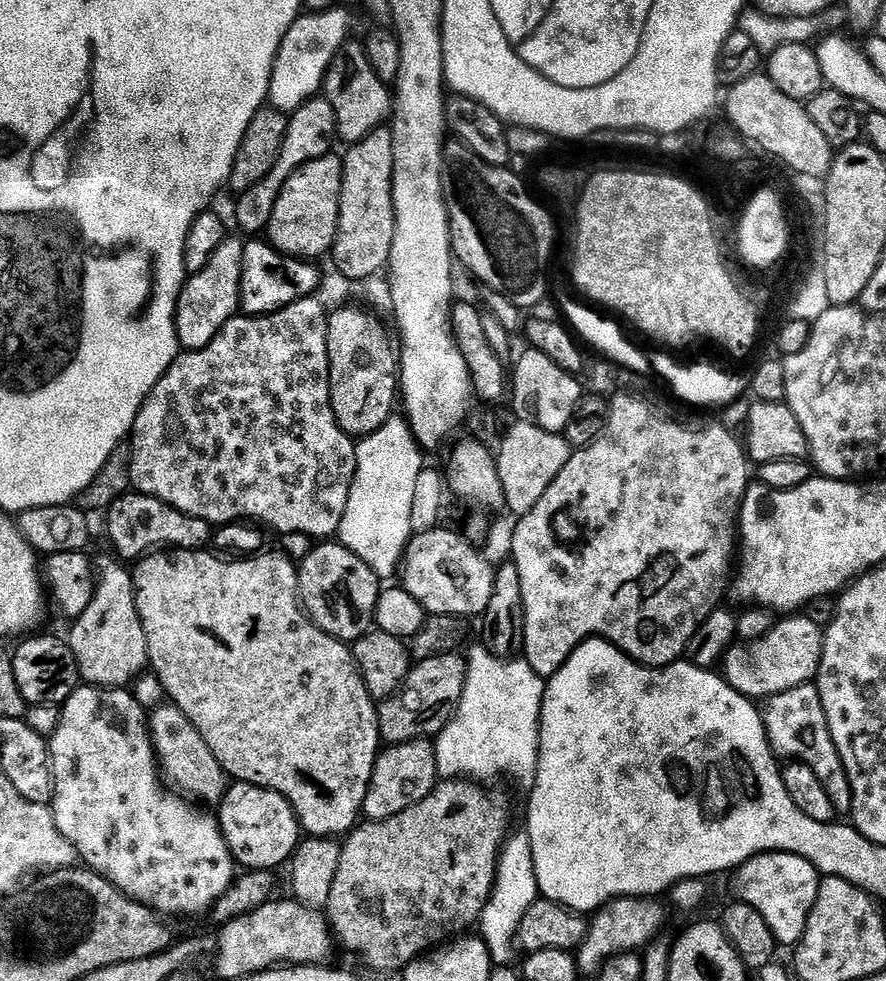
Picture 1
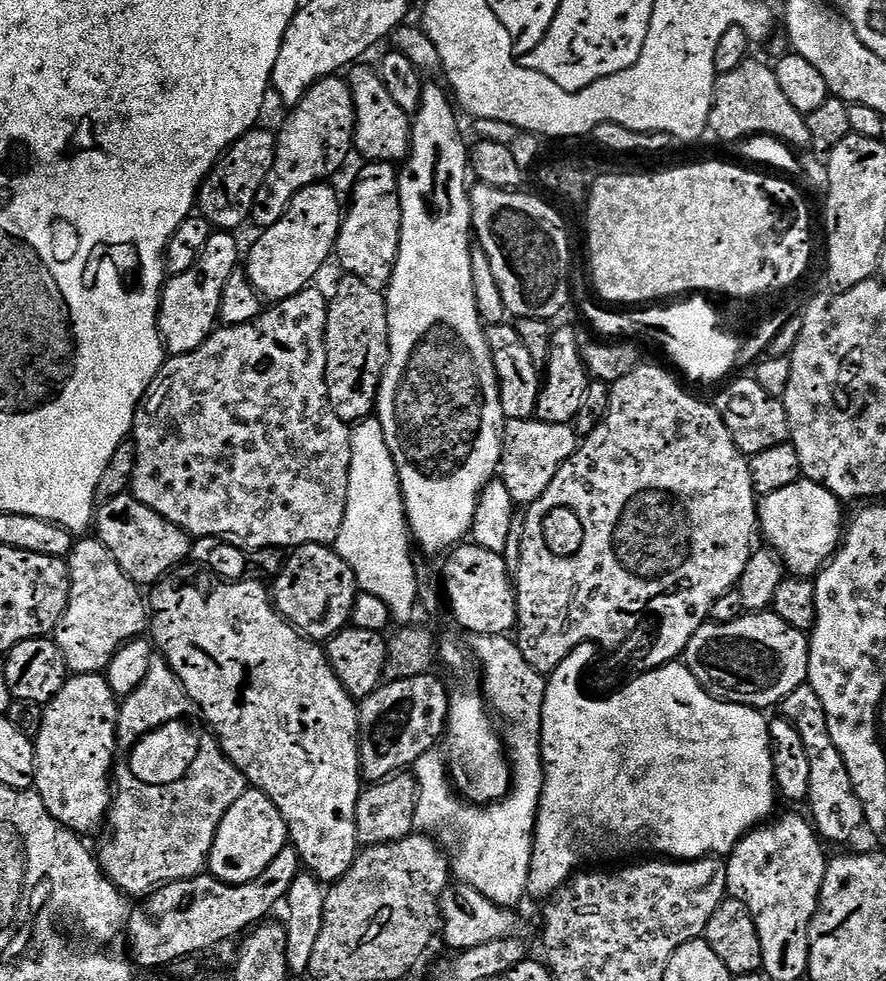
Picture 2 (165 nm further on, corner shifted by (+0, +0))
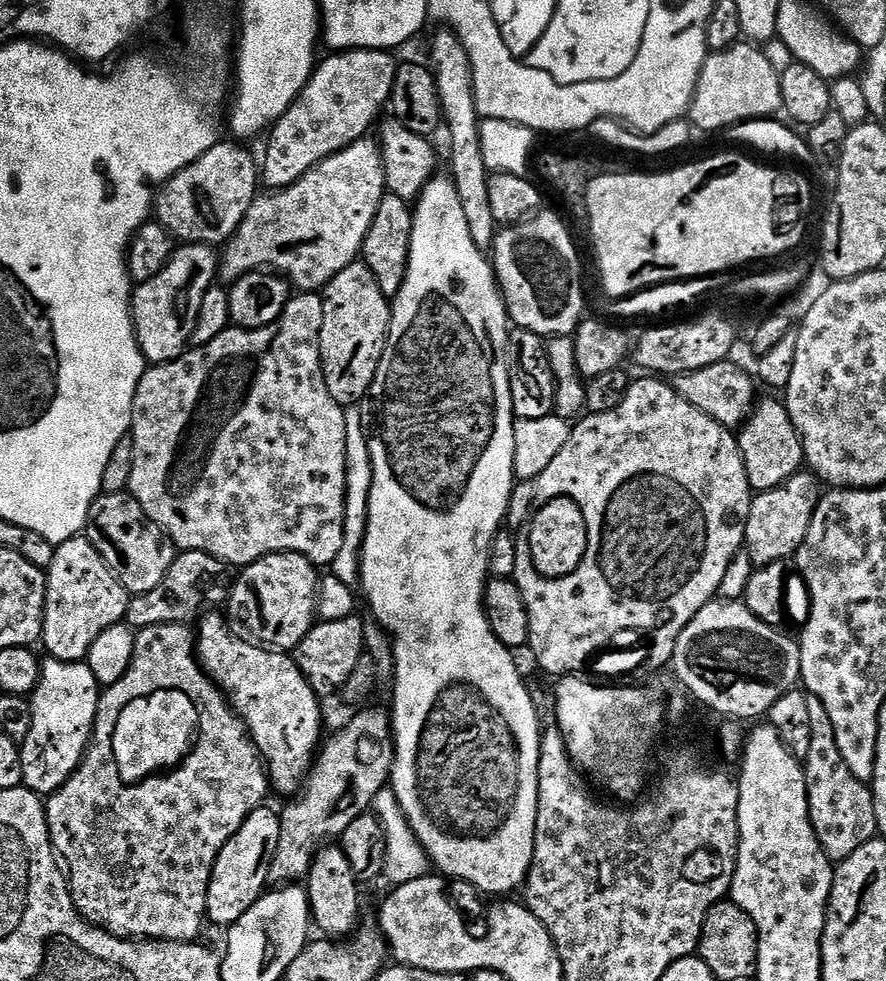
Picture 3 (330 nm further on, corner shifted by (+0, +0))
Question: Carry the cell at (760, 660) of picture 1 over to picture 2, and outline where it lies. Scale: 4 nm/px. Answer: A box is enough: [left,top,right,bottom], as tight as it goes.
[682,610,809,710]

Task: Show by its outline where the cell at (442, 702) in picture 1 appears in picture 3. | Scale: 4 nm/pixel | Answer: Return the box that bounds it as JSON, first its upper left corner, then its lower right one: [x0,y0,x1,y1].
[269,707,394,886]

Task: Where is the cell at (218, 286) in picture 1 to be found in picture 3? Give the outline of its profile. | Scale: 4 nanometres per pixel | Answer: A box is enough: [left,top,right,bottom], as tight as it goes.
[132,243,218,365]

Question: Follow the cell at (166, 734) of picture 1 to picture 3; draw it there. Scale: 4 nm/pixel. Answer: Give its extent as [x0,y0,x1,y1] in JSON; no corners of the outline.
[44,624,270,942]

